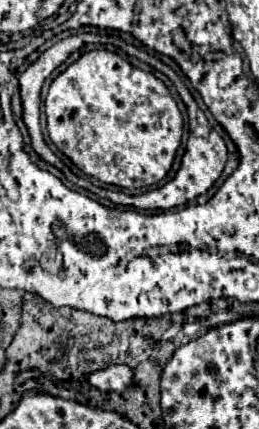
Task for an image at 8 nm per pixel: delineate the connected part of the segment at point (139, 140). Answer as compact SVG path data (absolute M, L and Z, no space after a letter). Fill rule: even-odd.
M109 50L85 52L65 72L61 72L44 100L51 142L85 174L121 188L145 188L157 184L169 172L175 152L181 144L183 116L169 90L153 74L133 68L121 56Z

